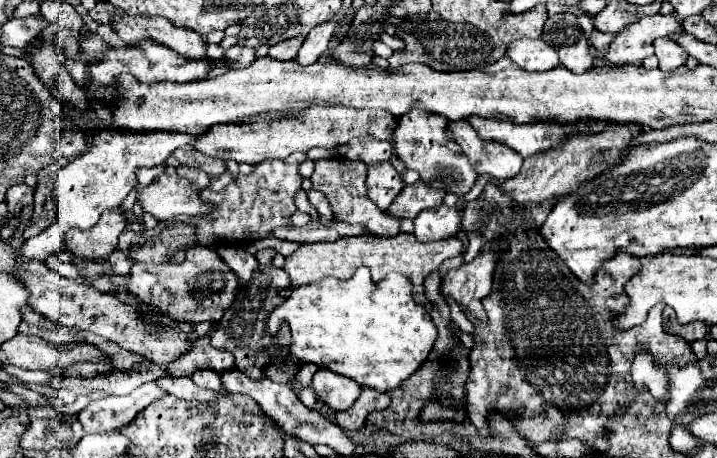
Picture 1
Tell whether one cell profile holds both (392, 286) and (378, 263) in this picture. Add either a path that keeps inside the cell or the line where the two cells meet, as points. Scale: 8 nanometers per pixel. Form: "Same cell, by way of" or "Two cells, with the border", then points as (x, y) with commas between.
Two cells, with the border (354, 274), (362, 266), (368, 267), (371, 270), (372, 280), (377, 282), (387, 278), (389, 273), (399, 272), (412, 282), (415, 301), (427, 307)

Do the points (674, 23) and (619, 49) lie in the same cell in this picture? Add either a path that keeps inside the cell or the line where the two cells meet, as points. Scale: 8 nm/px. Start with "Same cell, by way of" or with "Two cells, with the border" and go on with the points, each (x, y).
Same cell, by way of (636, 44), (630, 52)

